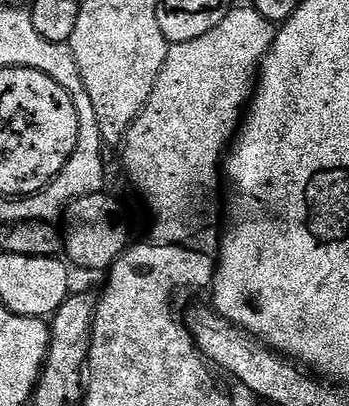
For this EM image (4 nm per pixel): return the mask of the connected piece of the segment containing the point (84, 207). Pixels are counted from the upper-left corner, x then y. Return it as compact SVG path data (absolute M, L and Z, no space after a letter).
M108 193L86 195L75 200L65 212L65 255L72 264L87 271L106 272L121 257L132 242L123 207Z

